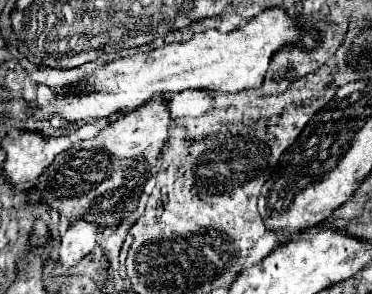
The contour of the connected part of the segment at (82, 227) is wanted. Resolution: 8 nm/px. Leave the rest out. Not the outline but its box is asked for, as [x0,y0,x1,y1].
[54,216,98,276]

